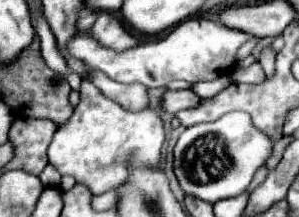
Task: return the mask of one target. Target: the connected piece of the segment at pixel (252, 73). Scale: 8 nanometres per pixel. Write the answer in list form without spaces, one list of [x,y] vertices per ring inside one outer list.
[[[253,62],[247,68],[237,68],[231,72],[231,82],[235,82],[235,84],[239,84],[239,82],[257,84],[257,82],[263,82],[263,78],[265,78],[265,74],[263,74],[263,68],[259,62]]]

